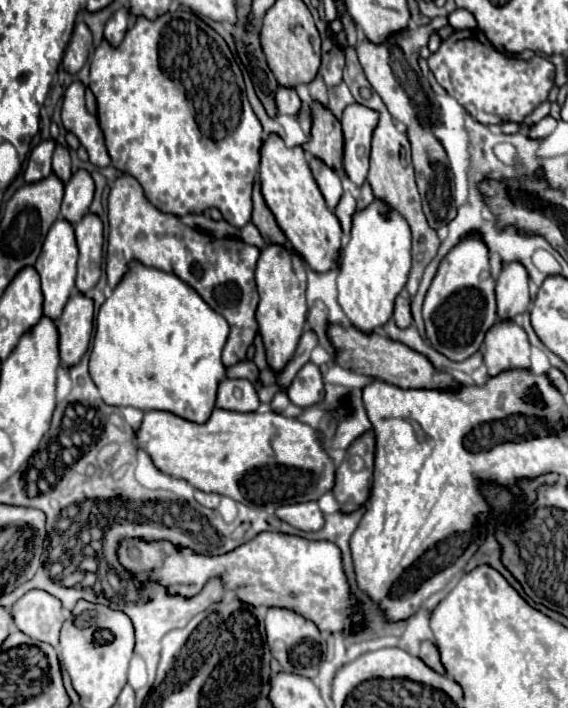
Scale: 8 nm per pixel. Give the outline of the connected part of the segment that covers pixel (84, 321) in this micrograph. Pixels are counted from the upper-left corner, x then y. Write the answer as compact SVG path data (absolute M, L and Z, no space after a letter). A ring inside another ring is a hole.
M74 290L56 326L60 332L60 358L64 364L74 366L88 350L92 338L94 300Z

